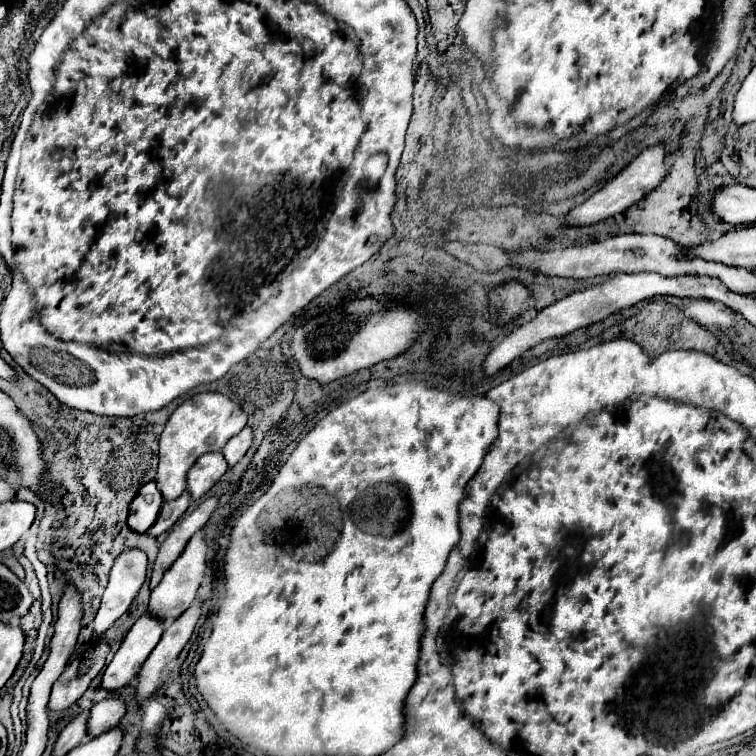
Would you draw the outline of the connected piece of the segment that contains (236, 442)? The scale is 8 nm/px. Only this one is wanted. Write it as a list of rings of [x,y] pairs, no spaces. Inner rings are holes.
[[[246,426],[246,428],[244,428],[242,432],[238,432],[232,440],[228,440],[228,444],[226,444],[224,450],[222,450],[228,466],[234,466],[234,464],[250,450],[252,442],[254,442],[254,434],[252,434],[252,428],[250,428],[250,426]]]

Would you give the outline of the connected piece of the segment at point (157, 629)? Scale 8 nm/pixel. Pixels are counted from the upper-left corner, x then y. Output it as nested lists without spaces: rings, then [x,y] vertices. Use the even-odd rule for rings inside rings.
[[[150,612],[142,614],[136,620],[136,624],[124,636],[124,642],[118,648],[118,652],[114,654],[112,662],[104,670],[102,686],[106,690],[116,692],[116,690],[120,690],[120,688],[130,684],[134,674],[138,674],[138,670],[146,662],[148,654],[158,644],[160,636],[164,632],[164,626],[166,626],[166,622],[156,618]]]

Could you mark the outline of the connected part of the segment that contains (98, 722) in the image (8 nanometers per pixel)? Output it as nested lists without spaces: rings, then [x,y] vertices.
[[[110,694],[108,698],[96,702],[90,710],[88,720],[88,736],[98,736],[114,726],[120,724],[120,720],[126,714],[126,702],[122,694]]]

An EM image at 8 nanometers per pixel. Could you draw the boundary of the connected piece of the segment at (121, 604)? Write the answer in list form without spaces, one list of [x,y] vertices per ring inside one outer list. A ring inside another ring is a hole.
[[[138,548],[124,550],[114,560],[106,592],[102,596],[102,606],[94,618],[94,638],[102,636],[114,624],[114,620],[118,620],[130,608],[132,600],[146,580],[146,568],[148,558]]]

